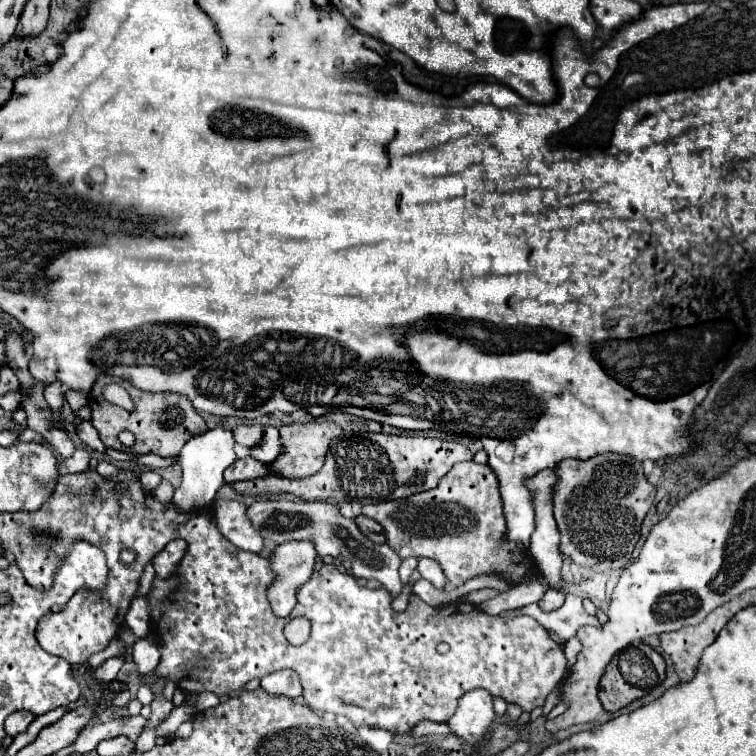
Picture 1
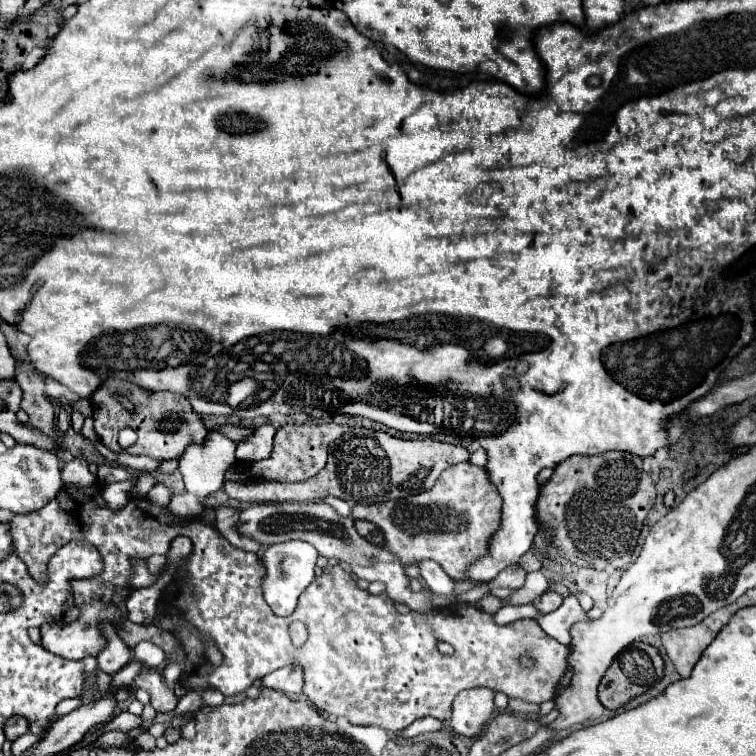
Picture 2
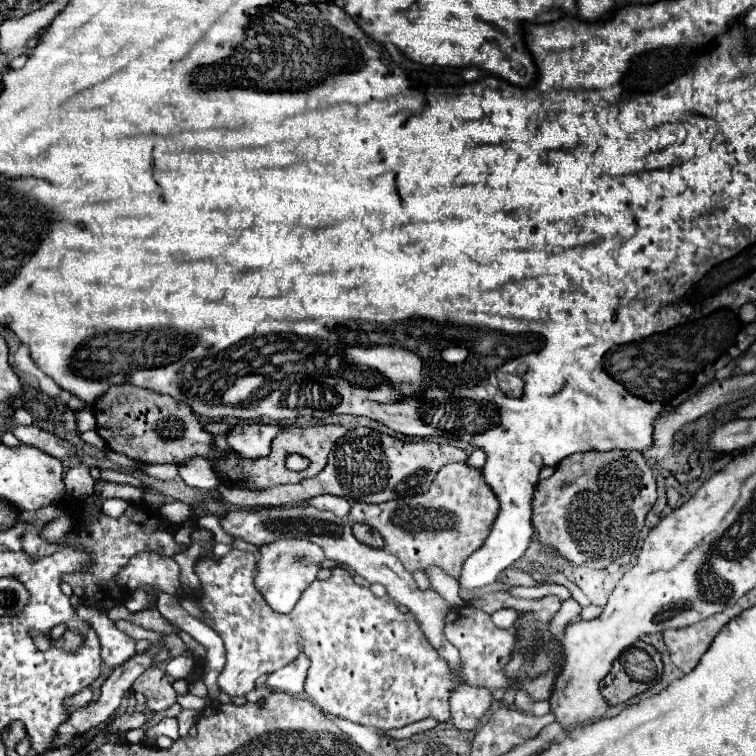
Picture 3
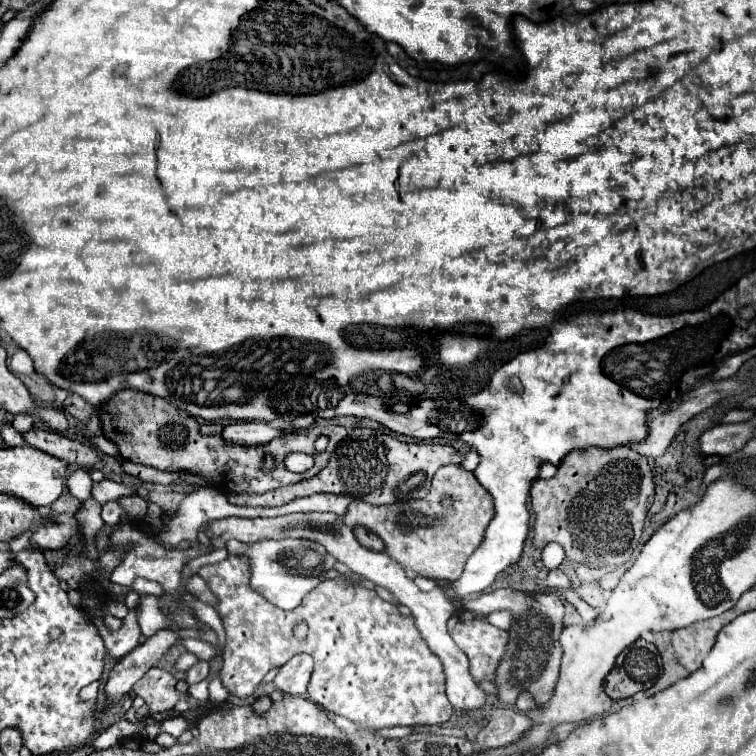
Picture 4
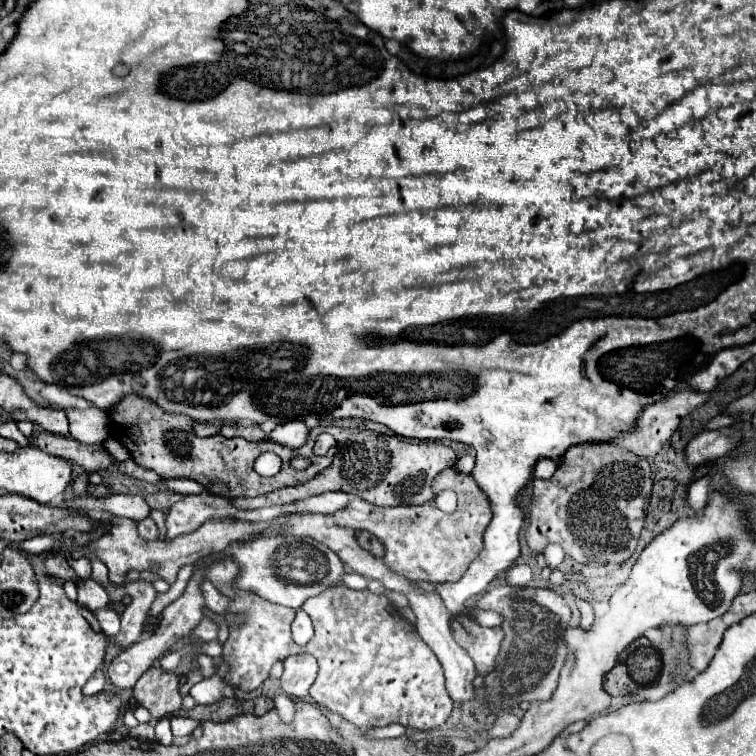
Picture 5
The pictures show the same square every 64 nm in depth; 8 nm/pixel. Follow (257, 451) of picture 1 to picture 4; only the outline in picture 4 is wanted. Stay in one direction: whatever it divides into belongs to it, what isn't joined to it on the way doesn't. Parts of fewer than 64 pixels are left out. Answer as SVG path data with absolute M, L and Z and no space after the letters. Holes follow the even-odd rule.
M236 422L224 426L222 438L230 444L244 444L244 446L258 446L258 444L268 444L280 434L280 428L274 424L248 424L248 422Z

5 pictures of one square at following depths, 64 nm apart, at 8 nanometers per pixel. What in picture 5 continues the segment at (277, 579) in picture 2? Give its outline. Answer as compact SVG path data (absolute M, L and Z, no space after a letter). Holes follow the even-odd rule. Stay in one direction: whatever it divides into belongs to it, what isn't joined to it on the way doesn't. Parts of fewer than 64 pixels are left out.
M258 538L242 546L232 546L232 558L238 564L238 576L232 580L232 586L290 608L300 608L304 600L322 594L344 576L344 564L340 558L312 538Z

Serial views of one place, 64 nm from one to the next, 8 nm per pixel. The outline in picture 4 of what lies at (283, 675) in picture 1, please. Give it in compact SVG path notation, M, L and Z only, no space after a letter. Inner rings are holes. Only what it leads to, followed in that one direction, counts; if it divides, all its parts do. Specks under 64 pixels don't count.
M298 654L290 658L274 678L274 686L290 696L306 696L308 678L312 676L312 656Z

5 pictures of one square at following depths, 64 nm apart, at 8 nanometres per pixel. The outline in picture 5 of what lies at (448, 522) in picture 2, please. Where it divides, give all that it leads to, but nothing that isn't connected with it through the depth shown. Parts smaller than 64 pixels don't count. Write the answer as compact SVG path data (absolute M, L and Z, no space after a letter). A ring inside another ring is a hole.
M454 468L442 470L434 480L432 490L438 494L446 488L458 494L458 508L452 514L438 510L434 500L424 506L358 506L358 514L342 514L342 520L336 520L336 524L374 534L384 544L386 566L408 580L424 580L432 584L456 582L480 554L480 548L484 546L484 530L492 520L492 512L488 498L480 492L472 476L460 474Z

